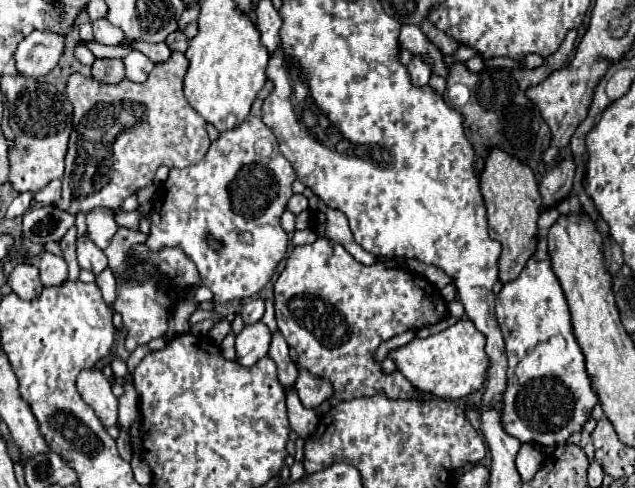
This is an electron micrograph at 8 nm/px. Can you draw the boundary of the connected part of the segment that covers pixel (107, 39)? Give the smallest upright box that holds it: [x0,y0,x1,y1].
[93,19,125,45]

